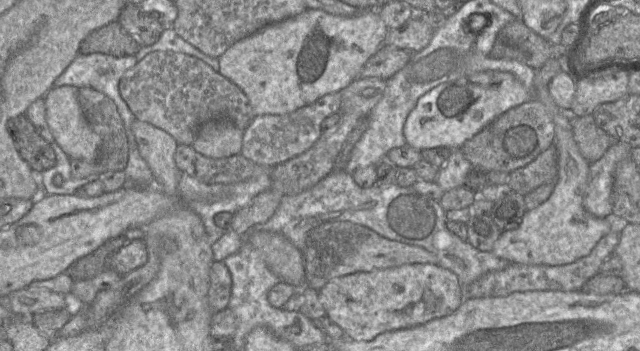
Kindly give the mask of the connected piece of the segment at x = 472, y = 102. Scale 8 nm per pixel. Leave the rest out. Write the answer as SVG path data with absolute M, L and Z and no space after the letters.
M483 71L439 84L422 95L404 124L406 145L423 151L436 147L460 148L509 109L535 98L510 72Z

